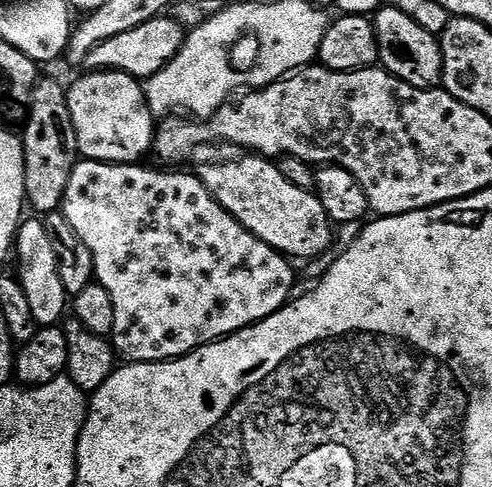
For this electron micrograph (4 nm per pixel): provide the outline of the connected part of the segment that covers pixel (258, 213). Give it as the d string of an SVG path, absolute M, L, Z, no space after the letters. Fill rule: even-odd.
M242 154L239 160L226 160L223 164L206 164L196 172L202 184L220 202L240 226L244 226L256 238L268 242L287 258L314 260L330 248L334 240L335 225L330 223L320 198L300 186L292 186L284 174L280 174L273 159L257 154Z

